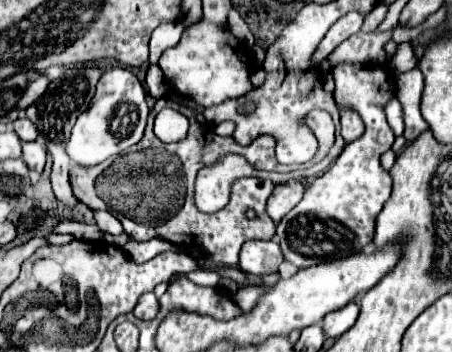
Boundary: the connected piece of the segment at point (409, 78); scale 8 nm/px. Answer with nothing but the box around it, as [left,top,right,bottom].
[394,68,428,142]

